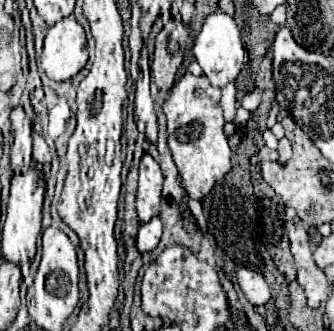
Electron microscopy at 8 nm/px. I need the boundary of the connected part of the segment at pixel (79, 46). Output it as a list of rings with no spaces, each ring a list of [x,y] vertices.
[[[75,16],[63,18],[49,28],[41,54],[43,72],[57,82],[71,80],[87,64],[87,38]]]

